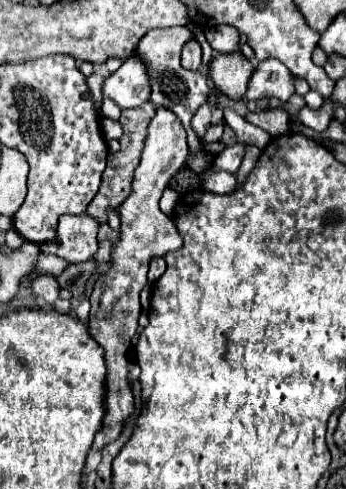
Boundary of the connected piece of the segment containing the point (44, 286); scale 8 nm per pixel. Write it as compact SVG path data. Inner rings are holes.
M40 274L36 276L32 282L30 282L30 288L36 296L44 298L48 304L54 304L58 300L58 292L60 292L60 286L56 282L56 278L52 274Z

